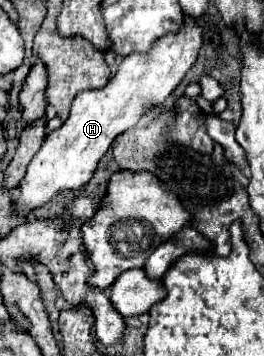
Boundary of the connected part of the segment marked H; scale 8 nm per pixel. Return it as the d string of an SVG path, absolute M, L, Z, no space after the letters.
M186 18L182 30L174 36L164 36L152 44L146 54L126 56L114 78L102 90L82 90L72 102L68 118L60 128L46 134L46 140L38 154L32 158L32 164L26 170L26 176L18 184L20 196L16 200L16 210L28 214L34 208L46 204L52 196L68 188L80 188L96 170L98 160L106 154L114 138L128 128L136 126L142 118L142 112L152 106L164 104L164 100L174 92L182 82L190 66L194 64L198 50L202 46L204 28L200 22Z

